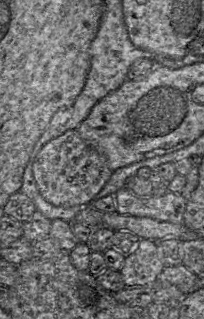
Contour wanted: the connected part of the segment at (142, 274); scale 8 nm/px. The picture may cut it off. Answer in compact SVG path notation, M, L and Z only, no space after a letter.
M140 239L134 250L125 256L120 274L126 288L145 286L158 280L166 266L158 256L157 241Z

